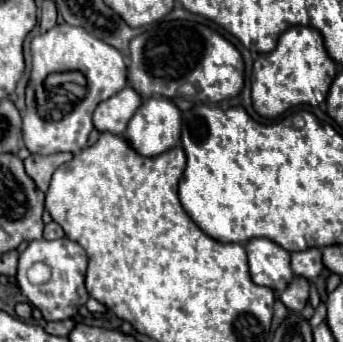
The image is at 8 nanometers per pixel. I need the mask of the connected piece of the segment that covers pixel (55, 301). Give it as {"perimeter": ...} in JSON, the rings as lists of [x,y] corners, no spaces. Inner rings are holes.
{"perimeter":[[[68,238],[32,240],[28,244],[28,248],[20,254],[16,280],[18,280],[22,294],[28,298],[28,302],[42,312],[46,322],[50,322],[50,320],[68,320],[68,318],[76,316],[78,310],[86,304],[86,300],[90,296],[84,288],[84,274],[86,274],[86,252],[76,242],[72,242]],[[36,262],[44,262],[52,270],[52,276],[46,284],[30,284],[26,278],[28,268]]]}

